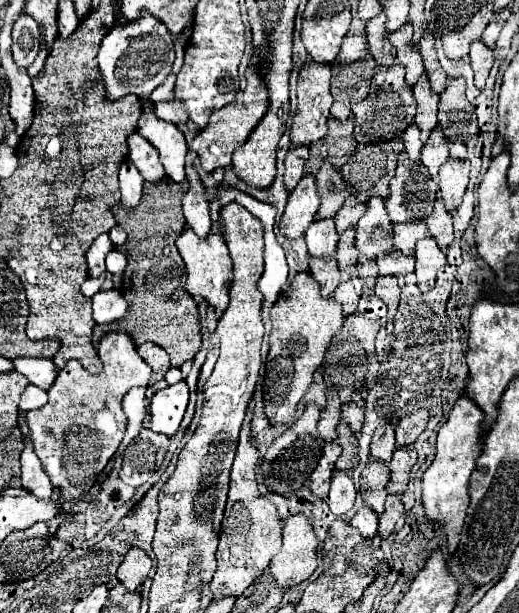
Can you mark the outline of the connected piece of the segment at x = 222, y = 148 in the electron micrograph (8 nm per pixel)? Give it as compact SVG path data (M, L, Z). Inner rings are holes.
M254 55L250 65L248 65L248 73L246 73L246 79L248 79L246 91L238 97L236 103L230 103L230 105L226 105L218 111L214 111L208 127L202 129L194 137L190 147L198 153L198 157L202 161L202 169L206 173L212 173L218 167L228 167L232 163L234 151L248 139L248 135L254 131L254 127L266 115L266 111L268 111L268 89L266 89L266 83L262 79L260 65L262 65L262 55Z

